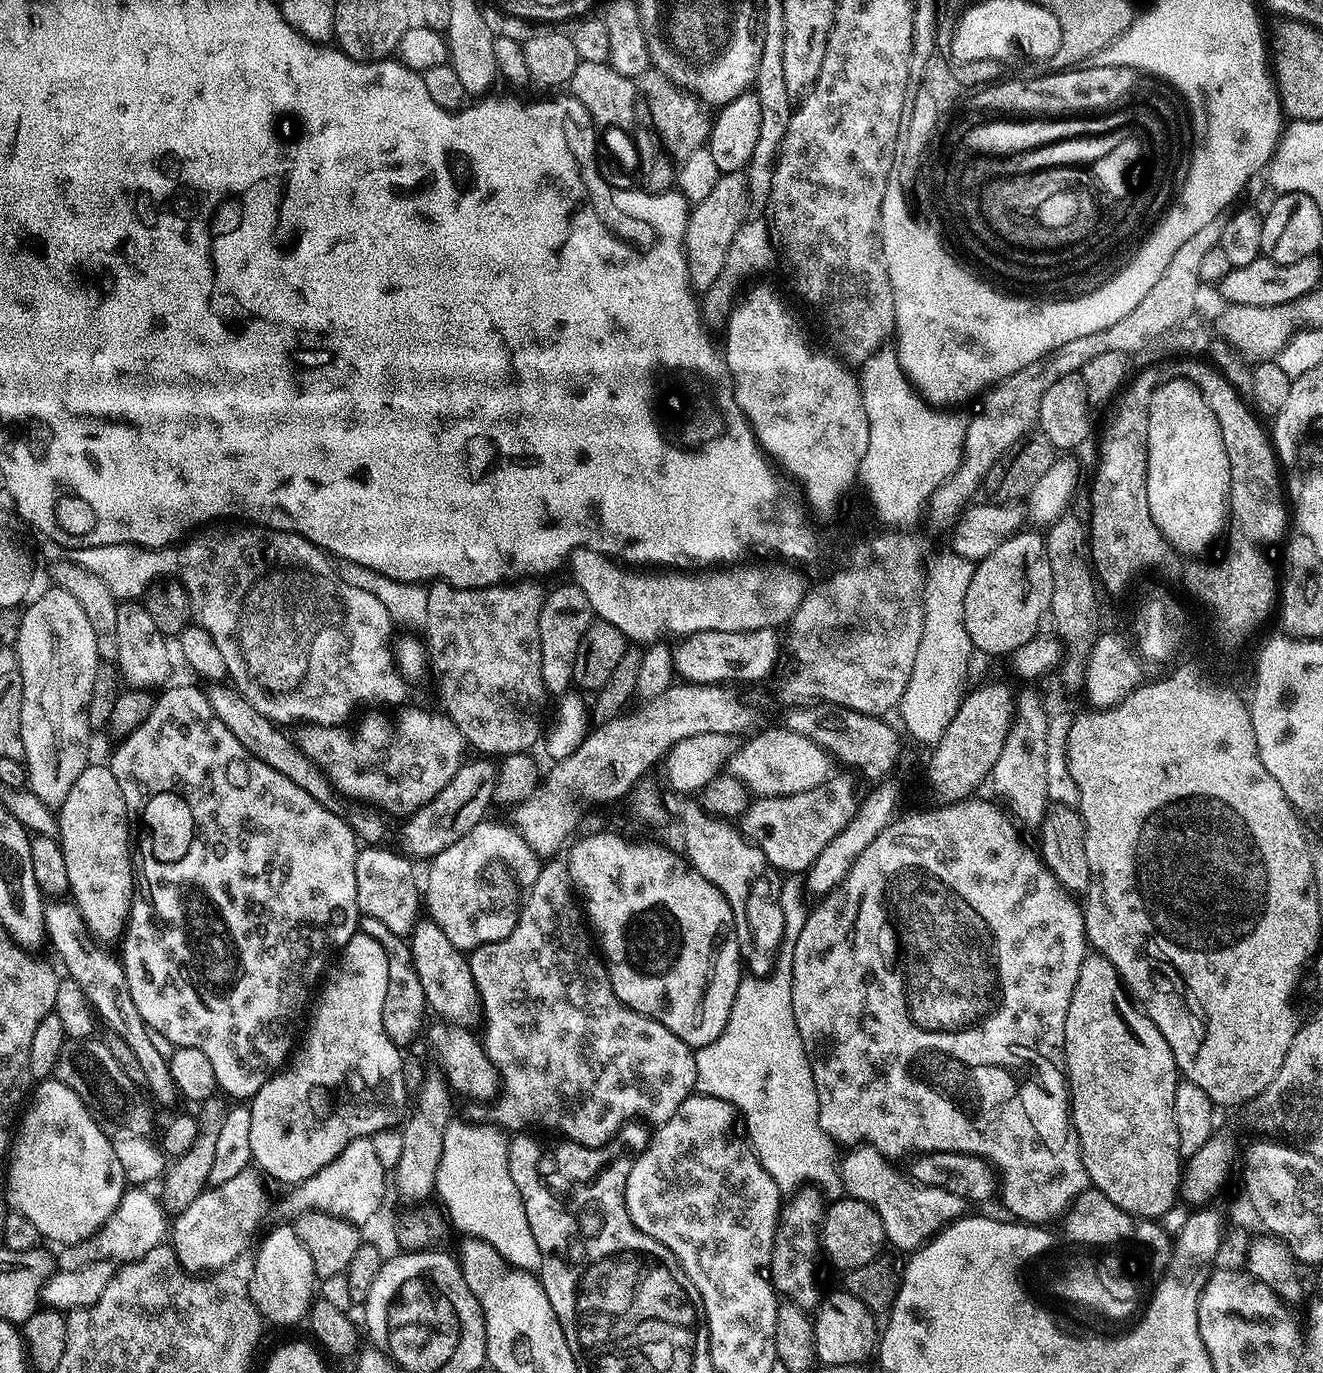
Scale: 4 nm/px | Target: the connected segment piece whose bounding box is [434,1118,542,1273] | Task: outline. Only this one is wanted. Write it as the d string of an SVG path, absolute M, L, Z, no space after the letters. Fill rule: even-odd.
M459 1118L452 1120L445 1132L434 1192L437 1197L440 1195L439 1203L451 1227L453 1224L458 1231L464 1232L460 1234L465 1237L484 1240L494 1246L507 1264L535 1273L542 1262L542 1250L538 1250L530 1222L526 1222L522 1194L518 1194L518 1186L514 1186L514 1178L510 1178L510 1140L495 1123L487 1123L471 1124Z

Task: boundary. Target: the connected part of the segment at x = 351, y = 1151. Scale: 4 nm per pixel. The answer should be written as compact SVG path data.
M371 1139L350 1142L330 1162L330 1166L322 1166L314 1178L306 1178L291 1189L292 1192L280 1204L280 1212L287 1218L301 1216L303 1212L325 1212L351 1224L364 1226L367 1220L376 1216L376 1211L384 1204L384 1176L386 1169L378 1163Z

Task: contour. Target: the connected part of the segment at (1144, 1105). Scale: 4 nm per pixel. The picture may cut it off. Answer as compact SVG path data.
M1085 955L1082 970L1078 970L1070 1010L1066 1010L1063 1067L1070 1093L1072 1129L1080 1139L1080 1157L1089 1185L1134 1217L1155 1221L1166 1210L1177 1207L1182 1157L1178 1126L1174 1126L1174 1090L1178 1083L1174 1054L1158 1026L1134 1003L1116 967L1105 956Z

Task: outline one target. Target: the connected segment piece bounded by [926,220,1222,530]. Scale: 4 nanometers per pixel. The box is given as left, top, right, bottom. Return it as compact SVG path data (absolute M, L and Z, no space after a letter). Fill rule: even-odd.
M1215 220L1210 222L1210 226L1202 226L1202 230L1195 232L1174 253L1174 258L1170 258L1162 278L1154 282L1150 294L1146 294L1146 298L1142 298L1142 302L1138 302L1138 306L1134 306L1134 310L1130 310L1126 318L1114 322L1114 326L1106 326L1106 330L1098 330L1095 334L1085 334L1083 338L1066 342L1066 346L1059 348L1043 362L1031 364L1010 374L983 393L979 401L980 413L973 420L969 419L964 429L964 452L961 454L960 464L927 501L926 516L928 512L930 527L951 529L961 512L973 503L975 496L972 495L981 491L994 462L998 462L998 458L1002 458L1002 454L1006 454L1006 450L1010 450L1014 442L1018 442L1037 427L1042 394L1046 394L1046 390L1050 390L1050 386L1054 386L1058 378L1081 372L1090 358L1099 358L1110 350L1129 354L1142 351L1160 335L1178 327L1193 315L1192 307L1196 304L1196 295L1202 291L1198 269L1205 254L1218 247L1221 225L1220 220Z

